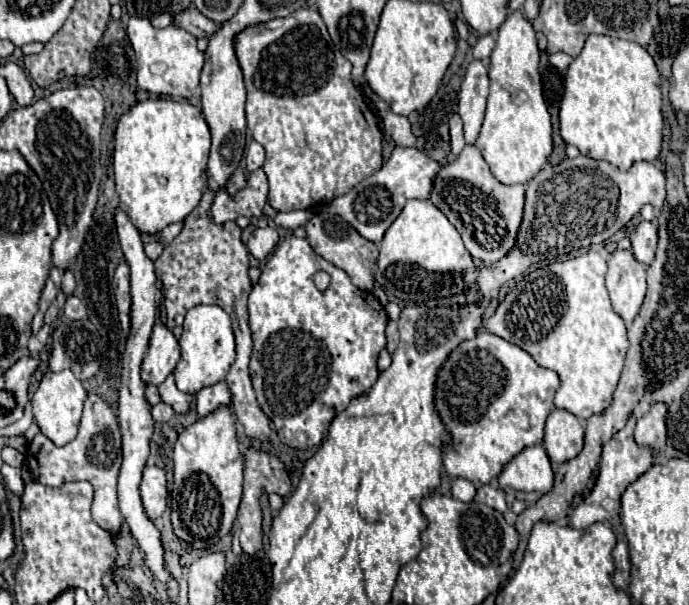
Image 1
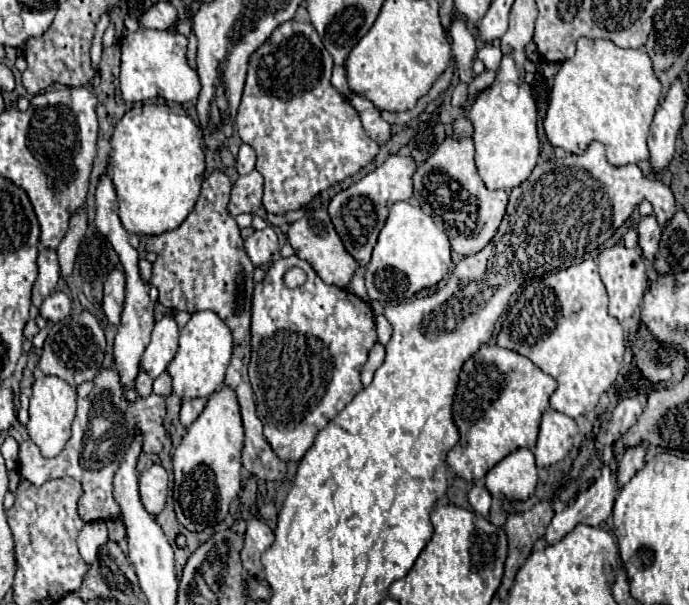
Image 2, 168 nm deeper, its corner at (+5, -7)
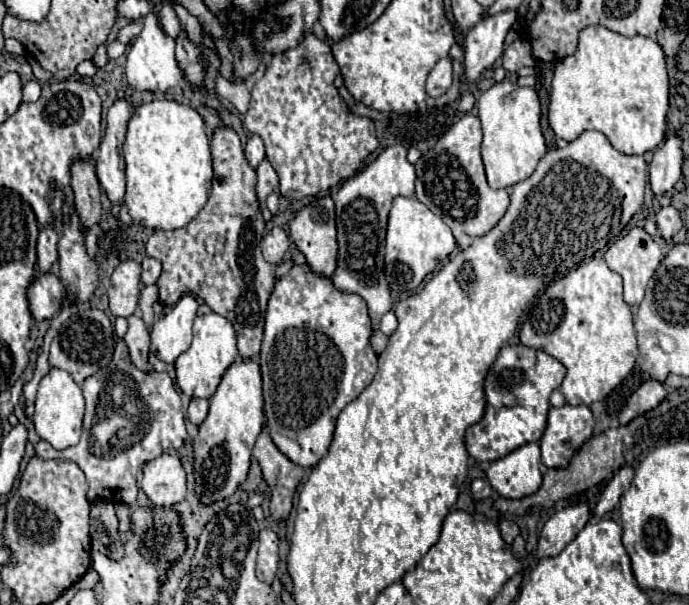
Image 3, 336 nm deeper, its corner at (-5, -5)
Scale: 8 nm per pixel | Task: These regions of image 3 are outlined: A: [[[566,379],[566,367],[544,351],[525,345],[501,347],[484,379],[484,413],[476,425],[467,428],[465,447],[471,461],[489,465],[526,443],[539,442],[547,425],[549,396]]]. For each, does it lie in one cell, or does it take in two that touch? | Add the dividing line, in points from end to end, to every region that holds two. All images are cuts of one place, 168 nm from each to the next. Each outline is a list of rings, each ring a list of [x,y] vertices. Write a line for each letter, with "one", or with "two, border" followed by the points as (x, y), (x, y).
A: one

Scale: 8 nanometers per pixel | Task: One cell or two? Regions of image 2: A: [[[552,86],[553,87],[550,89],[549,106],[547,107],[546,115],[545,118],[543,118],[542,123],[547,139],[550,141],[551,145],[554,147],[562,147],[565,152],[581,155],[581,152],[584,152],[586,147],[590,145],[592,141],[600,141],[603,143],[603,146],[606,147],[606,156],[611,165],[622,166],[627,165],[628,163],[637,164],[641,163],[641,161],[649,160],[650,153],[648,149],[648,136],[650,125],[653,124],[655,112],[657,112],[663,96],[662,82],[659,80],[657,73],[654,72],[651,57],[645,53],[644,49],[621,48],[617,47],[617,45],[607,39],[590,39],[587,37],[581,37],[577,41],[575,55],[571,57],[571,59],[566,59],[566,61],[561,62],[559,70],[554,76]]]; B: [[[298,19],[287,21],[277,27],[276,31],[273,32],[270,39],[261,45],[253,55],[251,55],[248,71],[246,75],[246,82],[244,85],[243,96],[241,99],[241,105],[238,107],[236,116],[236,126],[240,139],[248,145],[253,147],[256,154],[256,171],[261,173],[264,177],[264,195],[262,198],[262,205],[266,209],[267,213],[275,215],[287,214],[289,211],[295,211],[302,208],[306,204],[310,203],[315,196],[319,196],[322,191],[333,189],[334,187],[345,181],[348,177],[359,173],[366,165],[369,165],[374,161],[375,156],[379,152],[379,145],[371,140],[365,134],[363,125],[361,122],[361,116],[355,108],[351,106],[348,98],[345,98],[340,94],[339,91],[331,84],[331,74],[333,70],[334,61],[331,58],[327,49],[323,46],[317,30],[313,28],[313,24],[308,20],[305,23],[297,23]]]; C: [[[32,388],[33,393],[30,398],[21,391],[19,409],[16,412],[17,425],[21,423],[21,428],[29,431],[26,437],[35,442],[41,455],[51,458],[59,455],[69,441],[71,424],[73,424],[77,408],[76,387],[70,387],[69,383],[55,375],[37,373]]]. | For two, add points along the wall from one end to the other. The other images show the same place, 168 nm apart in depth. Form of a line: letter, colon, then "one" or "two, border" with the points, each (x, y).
A: one
B: one
C: two, border (30, 398), (27, 405), (28, 420), (25, 427)

